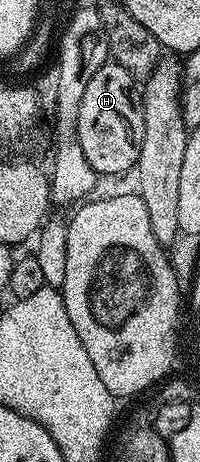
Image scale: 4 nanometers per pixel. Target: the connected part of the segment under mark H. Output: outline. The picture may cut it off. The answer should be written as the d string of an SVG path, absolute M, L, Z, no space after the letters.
M107 62L92 74L92 82L80 98L80 118L78 119L78 137L80 150L88 158L88 166L99 177L122 176L126 171L137 169L140 158L140 146L144 142L144 114L139 93L134 93L136 81L124 66Z

